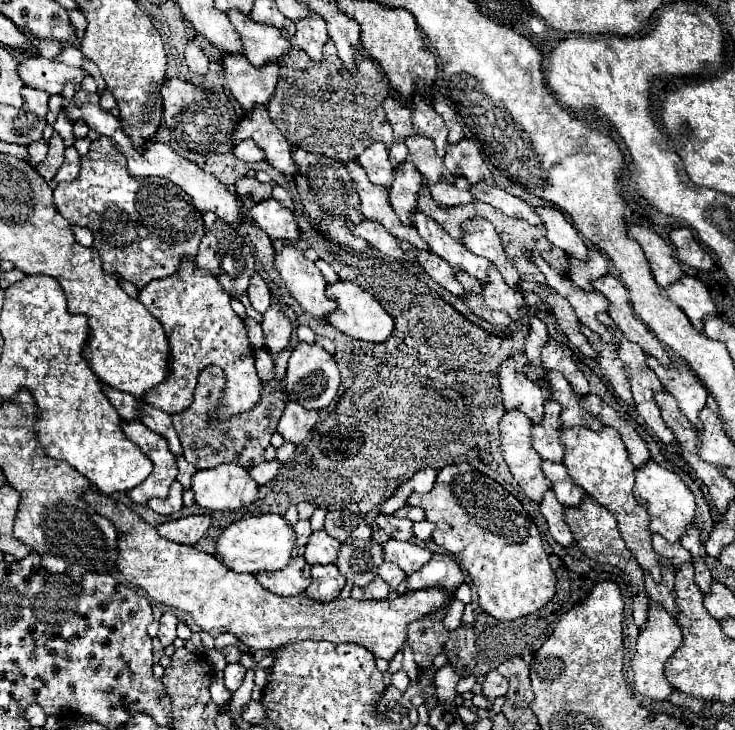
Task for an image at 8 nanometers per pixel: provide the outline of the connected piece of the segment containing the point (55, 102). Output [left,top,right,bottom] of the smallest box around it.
[48,96,62,124]

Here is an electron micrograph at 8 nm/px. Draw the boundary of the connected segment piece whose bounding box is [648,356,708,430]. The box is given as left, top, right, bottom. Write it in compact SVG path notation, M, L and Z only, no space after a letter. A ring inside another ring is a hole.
M648 356L648 366L654 370L662 386L678 400L680 410L692 422L696 430L700 430L698 412L706 406L708 390L690 374L690 368L684 366L680 360L672 360L668 366L662 366L654 356Z

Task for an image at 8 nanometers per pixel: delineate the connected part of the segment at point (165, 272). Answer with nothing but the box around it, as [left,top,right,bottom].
[54,136,204,288]

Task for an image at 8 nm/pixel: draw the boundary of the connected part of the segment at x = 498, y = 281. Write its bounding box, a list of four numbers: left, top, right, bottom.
[484,264,524,318]

